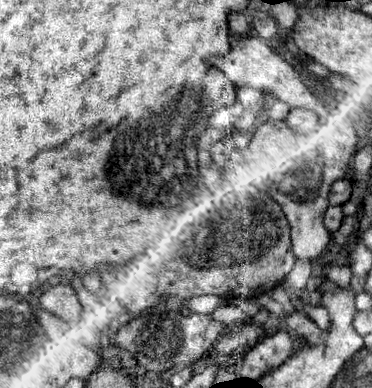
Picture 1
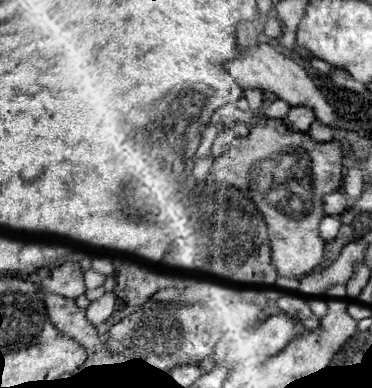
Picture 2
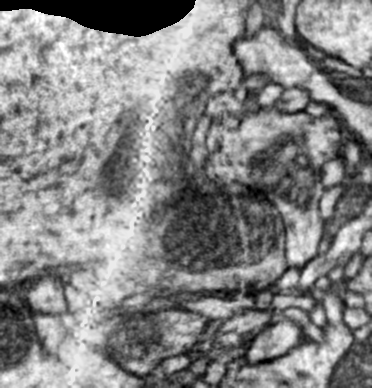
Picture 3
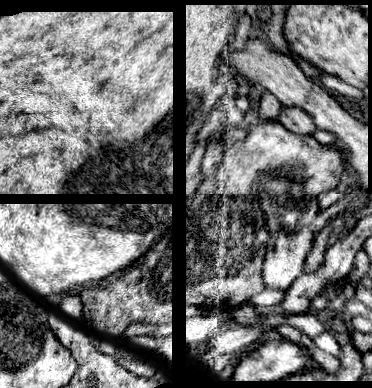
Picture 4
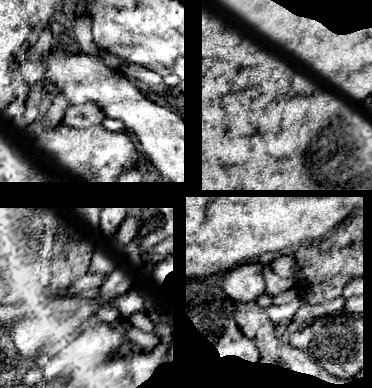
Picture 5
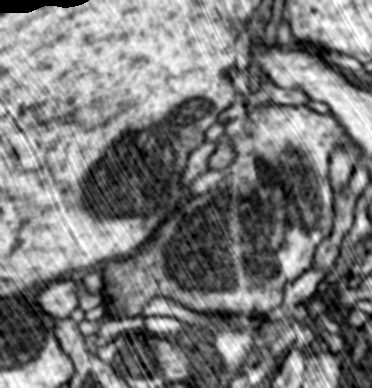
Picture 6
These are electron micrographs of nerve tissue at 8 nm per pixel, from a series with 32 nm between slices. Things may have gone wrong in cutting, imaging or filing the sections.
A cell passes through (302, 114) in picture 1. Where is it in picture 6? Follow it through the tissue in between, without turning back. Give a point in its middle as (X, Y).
(284, 97)

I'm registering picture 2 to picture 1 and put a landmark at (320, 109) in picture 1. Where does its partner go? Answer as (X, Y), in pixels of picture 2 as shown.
(320, 105)

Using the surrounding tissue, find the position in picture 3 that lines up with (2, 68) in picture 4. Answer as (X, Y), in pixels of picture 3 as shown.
(7, 54)

